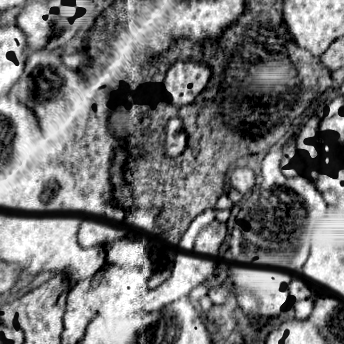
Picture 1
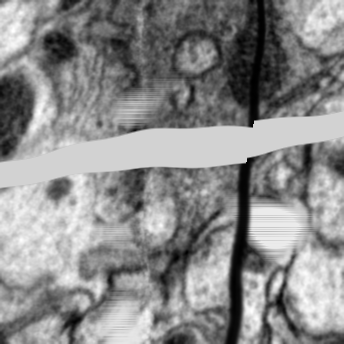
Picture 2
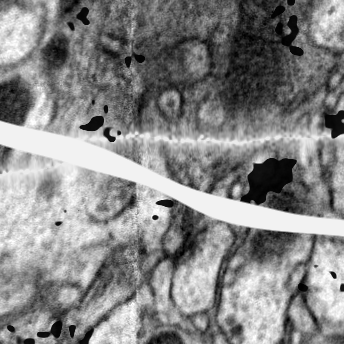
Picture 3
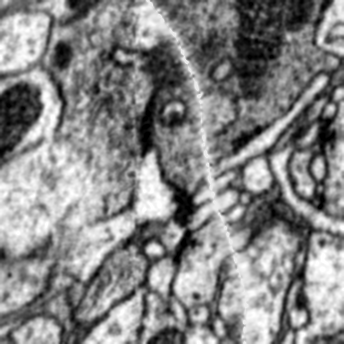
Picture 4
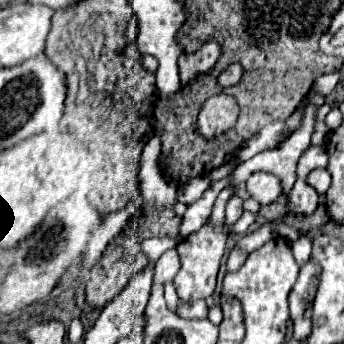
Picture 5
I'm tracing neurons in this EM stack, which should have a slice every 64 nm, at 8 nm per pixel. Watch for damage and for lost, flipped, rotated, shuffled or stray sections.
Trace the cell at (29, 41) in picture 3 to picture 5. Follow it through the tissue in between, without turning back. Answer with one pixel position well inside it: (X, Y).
(10, 36)

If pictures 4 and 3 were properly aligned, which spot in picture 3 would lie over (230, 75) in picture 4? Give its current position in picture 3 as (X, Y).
(229, 72)

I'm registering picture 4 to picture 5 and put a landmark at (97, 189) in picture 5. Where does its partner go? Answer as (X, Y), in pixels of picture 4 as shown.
(98, 194)

